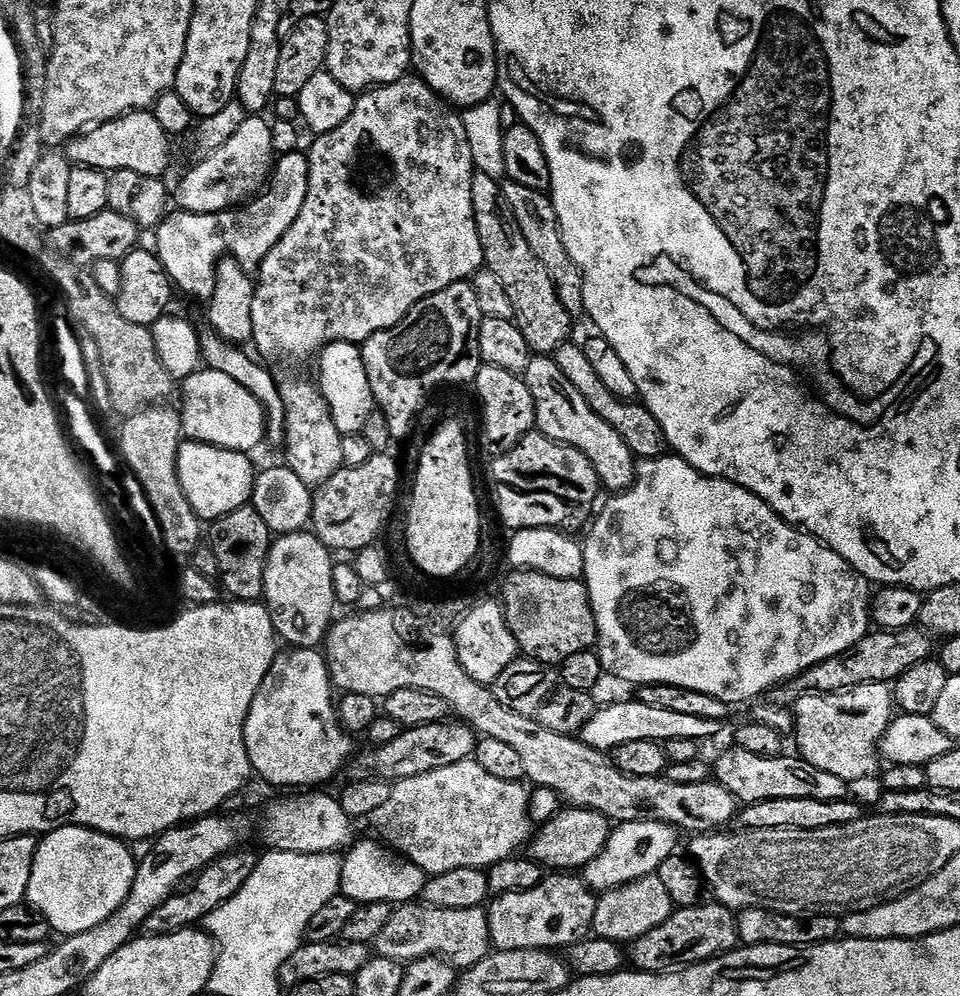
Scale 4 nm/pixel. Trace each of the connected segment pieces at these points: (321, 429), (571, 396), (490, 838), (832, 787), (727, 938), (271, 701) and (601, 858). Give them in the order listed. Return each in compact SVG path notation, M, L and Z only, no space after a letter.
M296 368L275 369L276 385L284 403L284 443L282 451L286 466L310 486L325 484L338 470L342 462L342 436L334 426L328 404L322 399L319 387L312 384Z
M533 355L522 378L534 402L538 431L560 444L586 454L586 458L590 458L590 466L594 466L598 474L601 485L607 491L609 488L609 493L619 494L630 488L636 480L638 458L632 453L630 446L622 442L622 434L618 434L614 426L602 422L602 418L598 418L594 410L590 410L586 398L582 398L582 394L578 394L578 390L570 386L566 374L558 370L555 359L552 356Z
M469 758L462 762L454 762L454 766L442 766L442 770L430 770L430 774L418 774L418 778L406 778L398 780L392 784L392 793L390 798L386 798L383 806L378 806L378 810L374 810L374 814L370 817L370 824L377 832L375 835L393 852L399 854L403 859L414 862L414 866L418 866L429 877L438 874L446 874L450 870L462 870L463 868L483 868L485 870L500 864L503 860L513 859L517 855L516 852L520 847L529 843L530 837L534 832L534 823L529 816L529 789L524 789L525 785L520 782L506 782L502 778L494 778L494 774L486 774L486 770L482 770L482 766L478 766L475 758Z
M729 746L717 760L714 760L714 780L721 784L741 805L757 804L774 798L814 798L815 800L842 800L849 795L849 781L838 778L834 774L826 774L826 770L818 770L810 766L806 761L795 755L781 754L778 756L759 756L750 754L750 750L742 750L735 746Z
M701 902L693 908L676 908L662 926L654 926L650 934L642 934L642 938L635 940L630 948L630 964L638 972L666 972L734 952L739 944L733 909L715 902Z
M292 648L277 655L270 666L254 702L244 727L244 741L253 773L261 776L268 784L292 790L312 790L324 786L327 780L345 771L346 765L354 755L353 737L339 725L334 707L334 685L328 674L327 663L317 649Z
M639 820L629 824L617 823L609 831L602 854L598 854L594 862L590 862L582 869L585 886L592 889L593 893L603 894L626 886L632 880L657 875L662 862L666 862L666 858L670 858L677 851L676 836L678 837L677 829L671 824L653 820Z

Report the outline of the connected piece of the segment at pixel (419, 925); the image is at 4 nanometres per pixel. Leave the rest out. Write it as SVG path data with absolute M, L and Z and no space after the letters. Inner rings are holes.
M409 902L399 905L393 911L390 922L382 929L382 934L374 941L375 955L397 960L399 964L409 965L414 960L427 956L437 956L457 970L473 968L482 958L493 951L490 938L488 913L483 907L466 910L446 910L430 908L423 902Z

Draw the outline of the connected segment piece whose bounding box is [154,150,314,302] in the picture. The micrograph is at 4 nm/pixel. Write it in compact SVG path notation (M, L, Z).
M303 151L285 152L275 161L272 175L262 194L248 201L239 210L198 214L173 211L165 215L155 229L156 257L166 266L166 274L177 293L185 292L200 302L212 297L216 281L216 268L220 261L231 258L245 266L259 266L274 250L274 246L294 226L302 206L306 202L306 190L310 186L310 174L314 171Z

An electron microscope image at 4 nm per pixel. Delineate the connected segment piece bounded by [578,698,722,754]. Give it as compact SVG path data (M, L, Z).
M632 698L625 704L608 704L605 708L604 705L597 707L590 722L582 726L578 738L594 750L611 754L615 748L624 745L625 742L650 742L651 740L704 742L704 739L718 735L720 728L722 726L719 721L687 717L686 714L677 714L674 710L657 710L654 706L646 706L639 698Z

